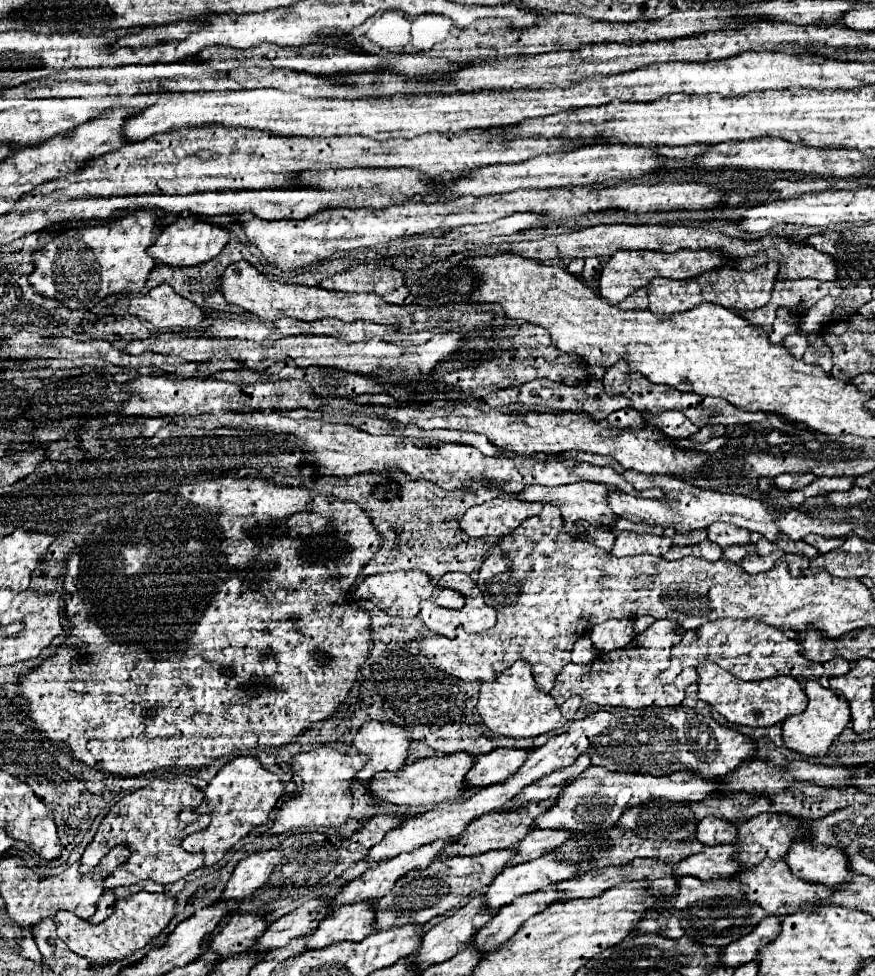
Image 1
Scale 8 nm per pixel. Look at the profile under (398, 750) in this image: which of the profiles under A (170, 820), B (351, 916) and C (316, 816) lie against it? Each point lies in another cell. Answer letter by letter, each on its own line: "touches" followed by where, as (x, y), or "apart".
A: apart
B: apart
C: touches (364, 764)

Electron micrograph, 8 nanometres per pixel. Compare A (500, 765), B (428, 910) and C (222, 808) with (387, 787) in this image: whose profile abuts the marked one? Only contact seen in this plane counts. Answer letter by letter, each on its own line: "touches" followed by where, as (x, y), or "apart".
A: touches (467, 772)
B: apart
C: apart

